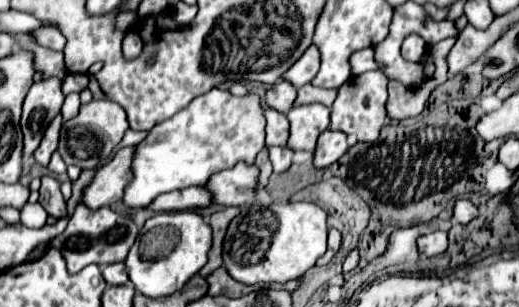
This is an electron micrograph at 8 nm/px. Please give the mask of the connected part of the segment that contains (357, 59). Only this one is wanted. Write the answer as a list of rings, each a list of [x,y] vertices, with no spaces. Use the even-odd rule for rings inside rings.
[[[364,48],[356,54],[352,54],[350,62],[352,62],[352,74],[362,74],[368,70],[380,70],[380,66],[376,66],[376,62],[374,62],[374,50],[372,48]]]

